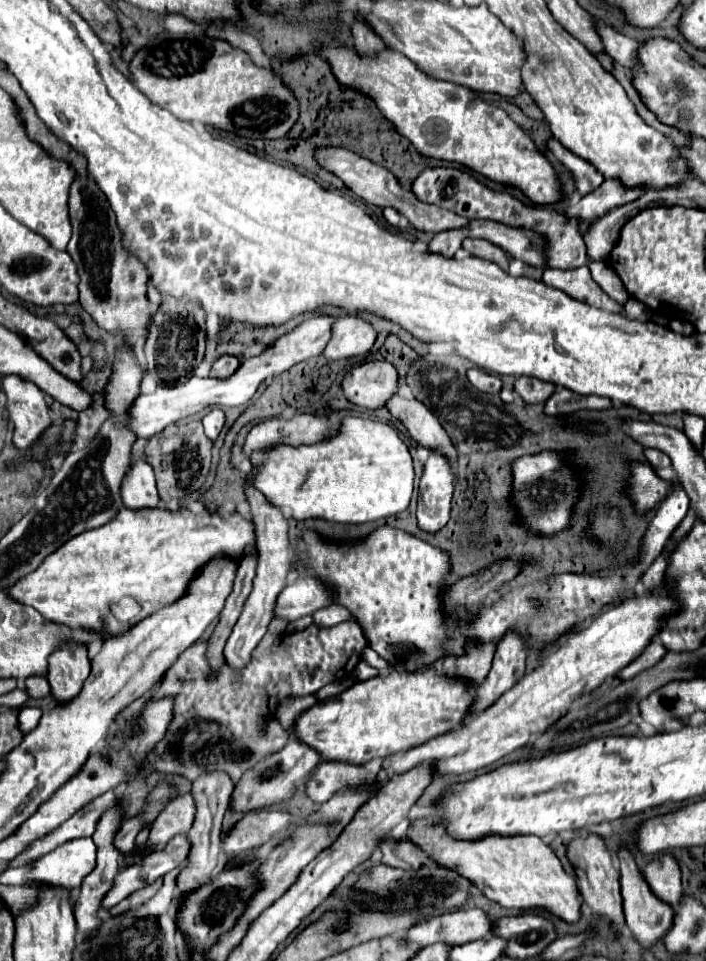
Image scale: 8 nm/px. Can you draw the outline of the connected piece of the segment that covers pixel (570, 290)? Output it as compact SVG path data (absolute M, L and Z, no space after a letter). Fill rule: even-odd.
M587 267L579 269L545 269L543 281L555 289L565 291L573 299L583 303L591 303L595 307L603 307L607 311L621 313L623 305L613 301L593 279Z

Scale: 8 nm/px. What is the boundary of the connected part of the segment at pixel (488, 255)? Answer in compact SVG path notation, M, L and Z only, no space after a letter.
M463 239L463 249L467 253L471 253L473 257L479 257L479 259L487 259L487 261L493 261L497 263L503 271L509 269L509 261L507 261L507 255L503 249L495 247L493 243L485 241L485 239Z

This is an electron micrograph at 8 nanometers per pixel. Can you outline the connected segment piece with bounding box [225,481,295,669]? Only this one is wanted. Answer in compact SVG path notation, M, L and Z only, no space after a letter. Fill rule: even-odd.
M251 481L247 483L247 499L251 503L251 515L253 515L253 523L255 523L255 539L257 539L257 547L259 547L259 565L257 565L257 575L253 581L253 591L249 595L249 599L245 601L245 607L227 639L225 645L225 659L231 663L233 669L241 669L249 663L251 659L251 651L257 647L257 643L261 641L261 637L267 633L267 625L273 619L273 611L275 611L275 603L279 593L283 591L283 587L287 585L287 575L291 571L291 559L293 559L293 549L289 547L289 539L287 539L287 519L283 517L283 513L273 507L271 503L267 503L259 491L253 489Z

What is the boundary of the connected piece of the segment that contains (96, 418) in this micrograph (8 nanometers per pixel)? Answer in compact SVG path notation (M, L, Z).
M97 393L95 395L95 403L93 407L89 407L87 411L81 411L79 413L79 425L77 425L77 435L83 435L83 437L95 437L95 433L99 431L103 419L107 419L107 409L103 407L103 395Z

